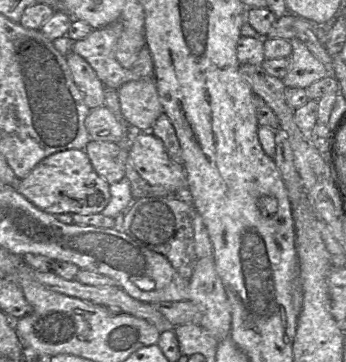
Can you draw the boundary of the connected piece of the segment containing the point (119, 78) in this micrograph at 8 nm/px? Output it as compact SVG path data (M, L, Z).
M117 20L104 28L92 30L86 38L75 41L71 45L71 51L80 55L93 68L103 85L116 90L129 81L154 78L153 60L147 46L141 49L138 59L132 68L126 69L117 61L115 57L116 43L122 30L122 23Z

